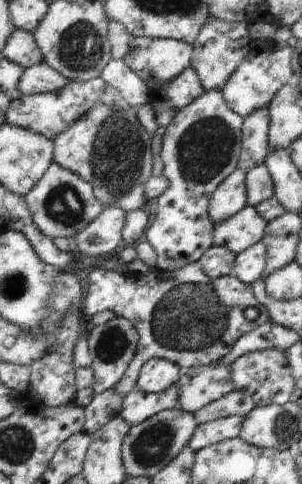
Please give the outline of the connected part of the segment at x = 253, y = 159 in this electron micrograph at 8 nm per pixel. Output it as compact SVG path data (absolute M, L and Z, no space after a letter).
M262 107L249 117L242 117L242 141L237 169L251 171L265 163L265 155L269 151L269 110Z

